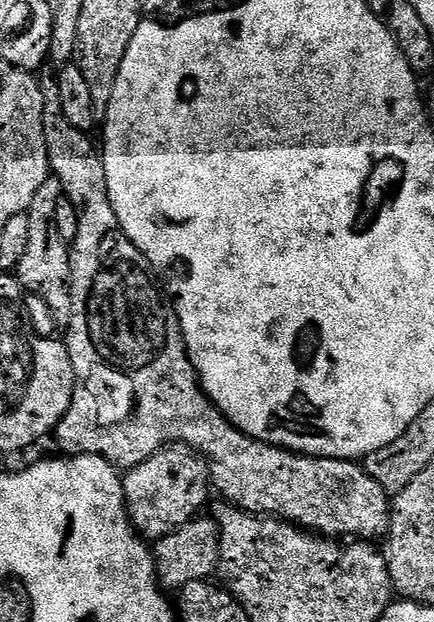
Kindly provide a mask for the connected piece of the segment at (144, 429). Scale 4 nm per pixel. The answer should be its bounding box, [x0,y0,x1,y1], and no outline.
[40,78,390,541]

